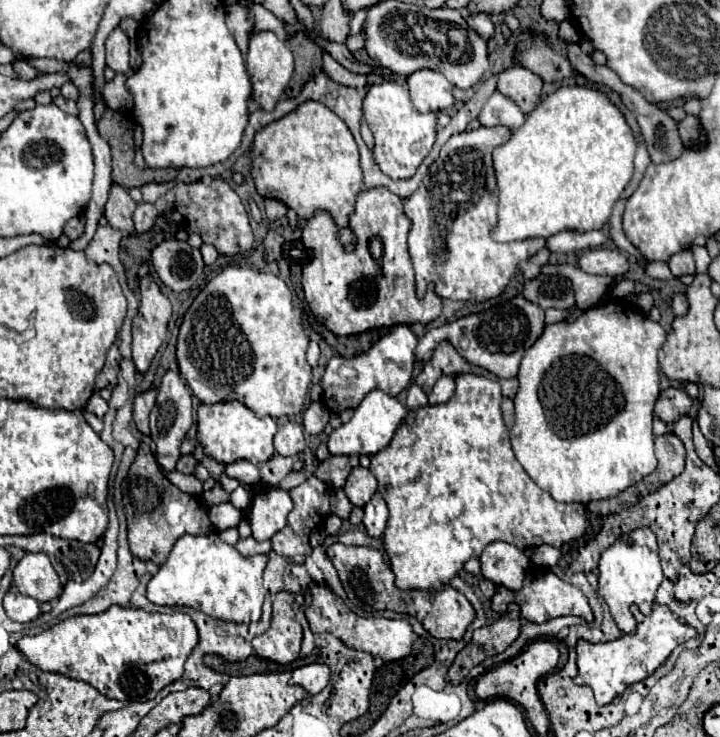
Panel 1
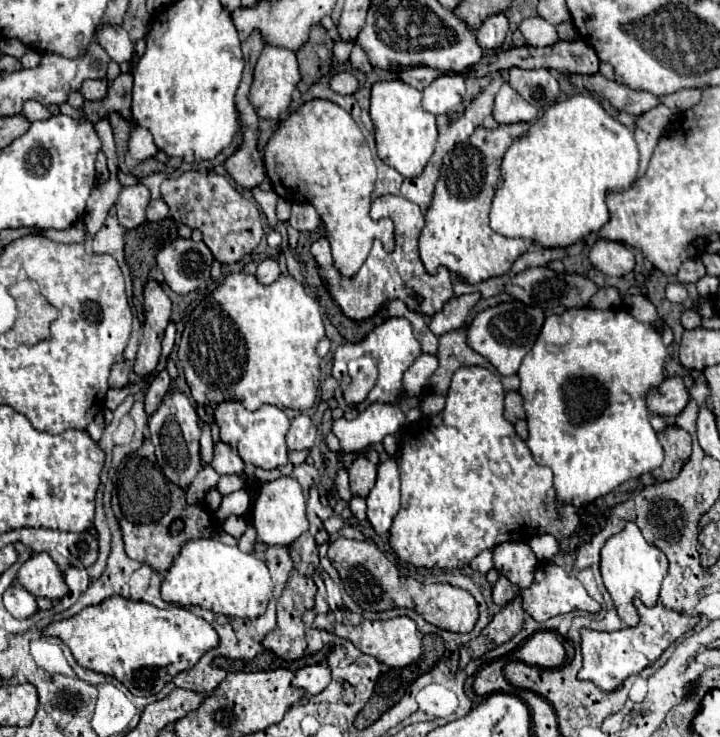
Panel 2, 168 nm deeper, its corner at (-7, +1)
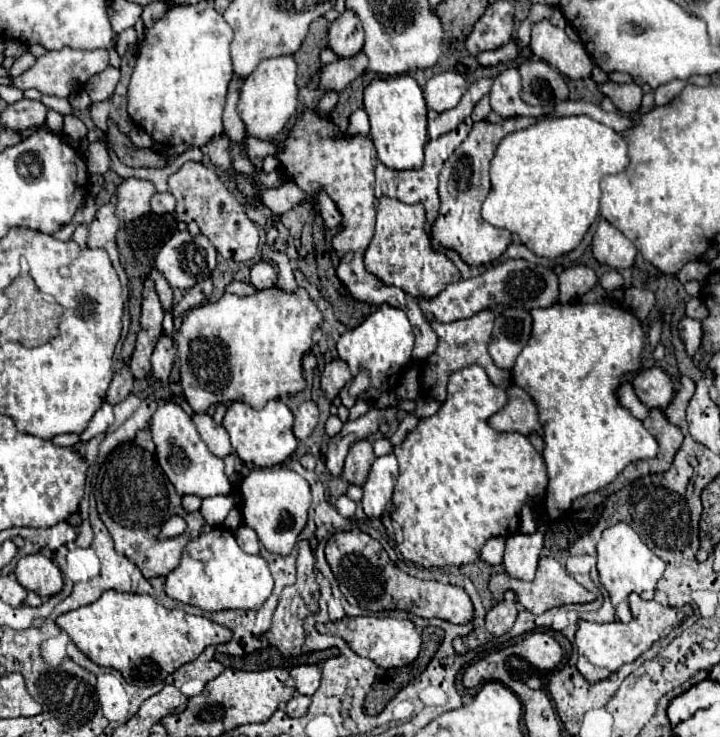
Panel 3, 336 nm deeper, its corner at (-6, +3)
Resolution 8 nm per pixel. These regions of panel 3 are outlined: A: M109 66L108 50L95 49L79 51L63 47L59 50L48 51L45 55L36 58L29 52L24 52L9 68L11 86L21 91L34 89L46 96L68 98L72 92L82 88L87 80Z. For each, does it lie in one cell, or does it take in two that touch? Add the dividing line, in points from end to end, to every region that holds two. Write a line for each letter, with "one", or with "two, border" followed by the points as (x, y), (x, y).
A: two, border (36, 58), (27, 69), (12, 78)

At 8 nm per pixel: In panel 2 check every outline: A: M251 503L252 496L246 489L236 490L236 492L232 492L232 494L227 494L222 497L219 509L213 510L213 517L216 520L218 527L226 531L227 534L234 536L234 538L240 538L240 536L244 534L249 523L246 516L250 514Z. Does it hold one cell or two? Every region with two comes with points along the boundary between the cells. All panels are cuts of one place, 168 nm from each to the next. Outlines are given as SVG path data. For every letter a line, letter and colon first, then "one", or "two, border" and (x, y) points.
A: two, border (245, 517), (235, 514), (231, 515), (218, 526)

